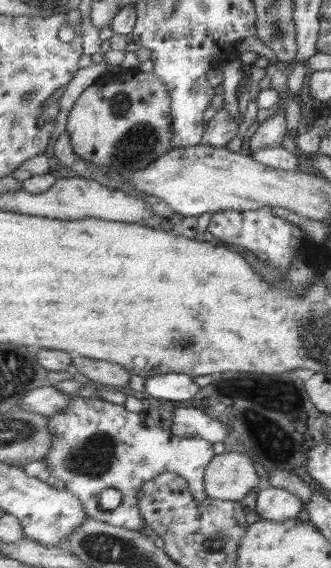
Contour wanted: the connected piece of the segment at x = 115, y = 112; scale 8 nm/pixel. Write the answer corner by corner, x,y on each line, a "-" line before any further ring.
119,67
98,78
78,98
69,113
66,132
72,138
75,154
92,162
99,172
115,170
117,174
132,174
174,148
171,115
170,90
158,74

